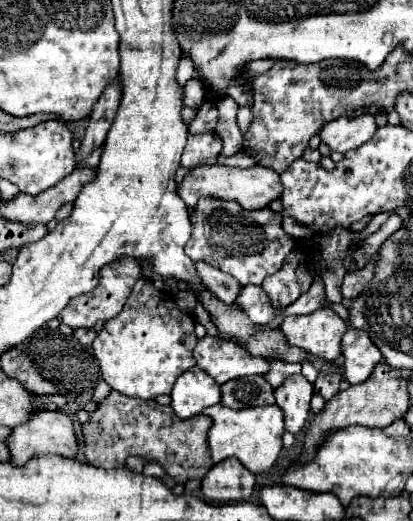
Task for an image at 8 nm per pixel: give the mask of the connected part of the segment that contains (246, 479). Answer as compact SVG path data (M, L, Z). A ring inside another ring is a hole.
M228 458L210 468L202 480L202 494L212 502L240 502L250 500L256 478L238 458Z

